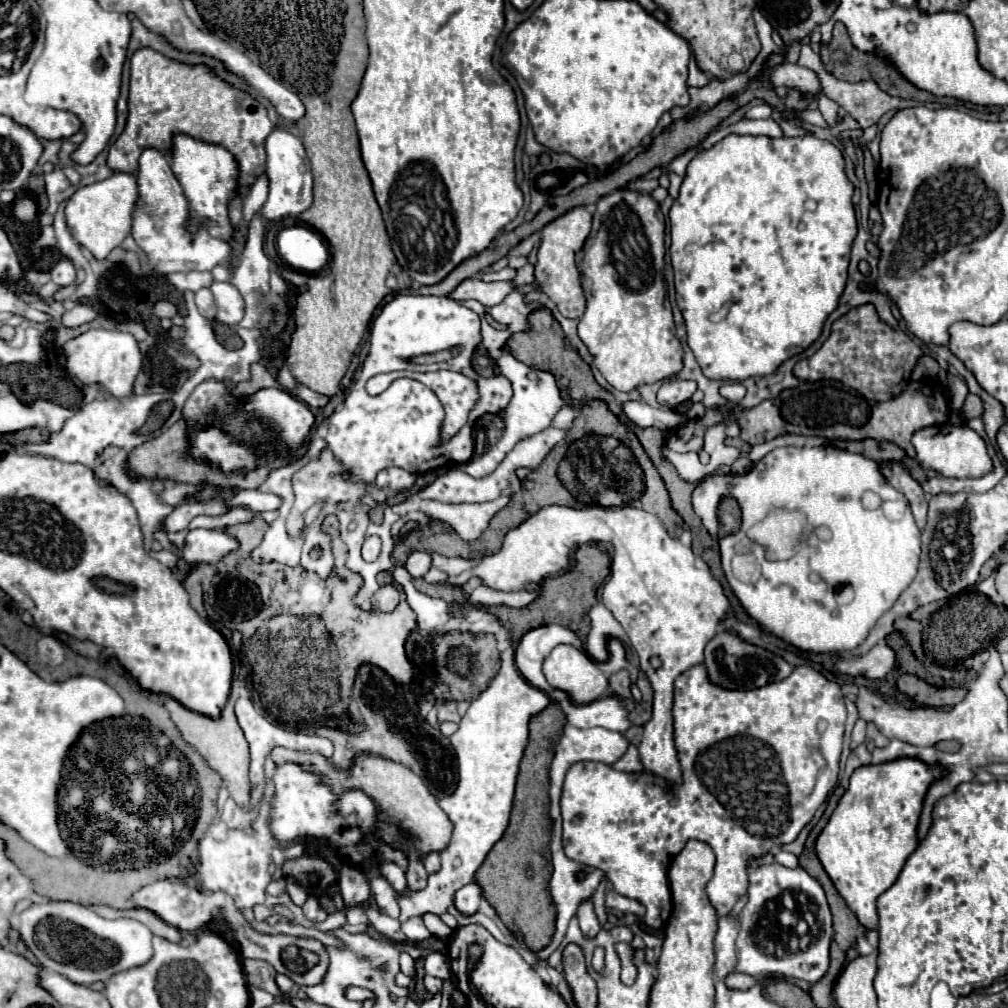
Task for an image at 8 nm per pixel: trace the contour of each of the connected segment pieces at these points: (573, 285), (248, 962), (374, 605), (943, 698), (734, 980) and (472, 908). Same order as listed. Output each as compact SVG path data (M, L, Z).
M575 207L541 229L541 245L535 263L535 281L539 289L557 305L563 317L579 319L585 311L581 277L575 267L575 249L581 249L591 231L591 213L585 207Z
M243 959L247 983L255 985L259 989L265 989L271 995L283 995L275 983L275 969L267 961L253 961L253 959Z
M393 585L381 587L373 597L371 597L371 609L381 611L381 613L391 613L399 605L399 591Z
M899 679L899 691L907 693L915 701L929 705L929 707L945 707L955 705L965 697L965 689L937 689L925 683L923 679Z
M729 973L727 979L725 979L725 983L727 983L727 987L731 987L731 989L747 991L747 989L751 989L751 987L757 983L757 979L751 977L751 975L745 975L745 973Z
M469 883L465 887L461 887L457 893L455 893L455 909L463 915L463 917L469 917L469 915L475 915L479 911L479 903L481 903L481 889L477 883Z

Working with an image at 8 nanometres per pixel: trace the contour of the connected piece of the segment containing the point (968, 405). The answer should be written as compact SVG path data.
M969 393L967 401L965 401L965 421L973 419L973 417L981 417L983 415L983 403L979 395Z

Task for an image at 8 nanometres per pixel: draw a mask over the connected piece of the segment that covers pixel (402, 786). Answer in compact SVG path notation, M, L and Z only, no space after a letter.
M273 747L271 751L271 759L275 763L299 763L305 765L317 773L323 775L323 779L337 791L345 791L349 787L355 789L363 789L365 793L369 793L379 809L379 835L385 843L391 843L399 849L403 849L411 863L405 871L407 875L407 891L419 891L425 887L425 867L423 861L419 857L425 857L429 851L441 851L447 847L449 839L451 839L451 831L453 831L453 823L447 819L447 815L443 813L443 809L437 805L437 799L429 793L427 785L405 765L395 763L391 759L383 759L381 755L373 755L373 753L363 753L353 757L351 767L349 769L335 769L335 765L331 763L331 759L323 759L323 755L315 755L315 753L301 753L301 751L291 751L287 747Z

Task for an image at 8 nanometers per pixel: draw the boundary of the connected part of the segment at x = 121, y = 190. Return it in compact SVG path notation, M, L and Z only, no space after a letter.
M113 173L105 181L97 181L87 187L79 187L71 199L65 205L65 217L67 217L67 229L71 237L85 249L91 251L95 259L105 259L115 247L121 245L121 241L131 233L131 213L137 199L137 179L131 173Z

